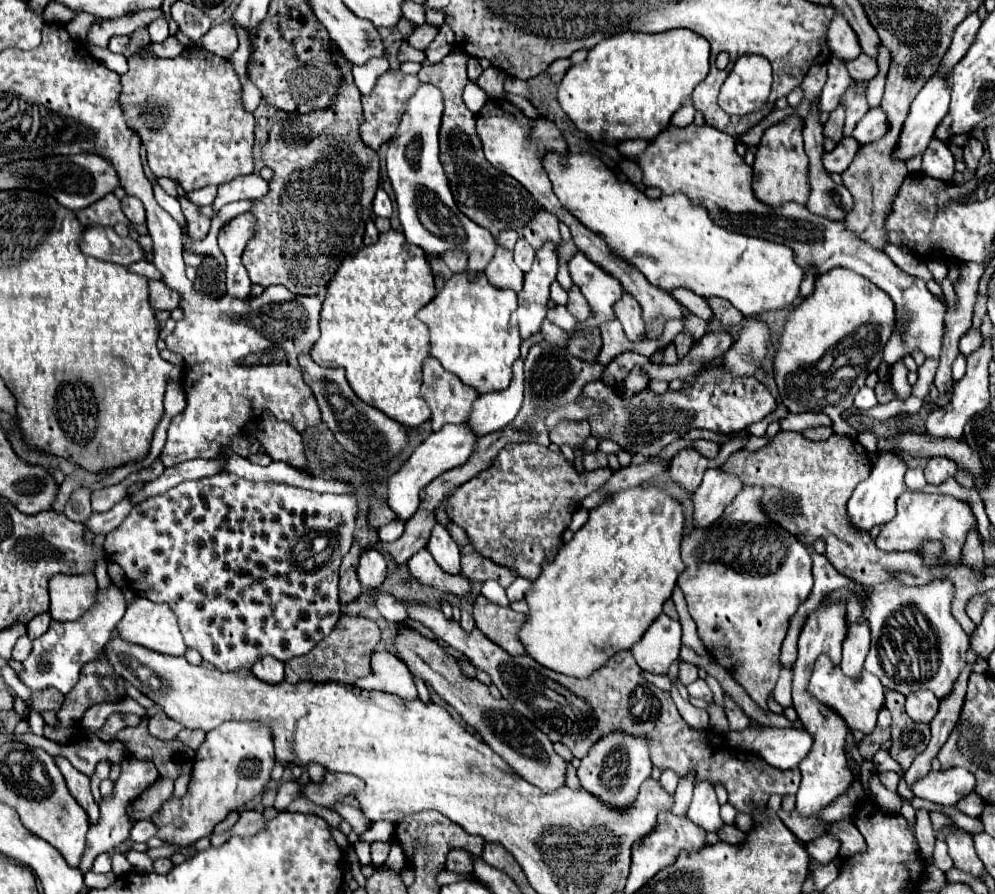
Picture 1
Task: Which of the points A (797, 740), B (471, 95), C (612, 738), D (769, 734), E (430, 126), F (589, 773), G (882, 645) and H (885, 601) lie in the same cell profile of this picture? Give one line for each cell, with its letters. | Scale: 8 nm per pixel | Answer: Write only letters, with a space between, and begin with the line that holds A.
A D
B
C F
E
G H

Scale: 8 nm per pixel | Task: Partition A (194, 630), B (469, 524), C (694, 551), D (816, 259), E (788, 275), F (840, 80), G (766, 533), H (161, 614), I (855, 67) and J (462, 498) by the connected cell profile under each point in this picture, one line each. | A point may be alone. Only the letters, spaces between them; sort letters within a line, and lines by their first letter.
A
B J
C G
D
E
F
H
I

